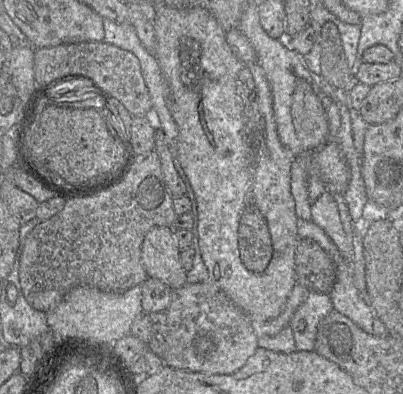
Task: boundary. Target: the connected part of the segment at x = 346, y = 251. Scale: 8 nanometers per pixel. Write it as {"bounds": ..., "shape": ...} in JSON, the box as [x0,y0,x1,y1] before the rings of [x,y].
{"bounds":[311,191,354,278],"shape":[[[325,191],[311,204],[311,220],[321,227],[335,244],[340,256],[351,268],[353,278],[354,253],[352,233],[345,233],[343,229],[333,193]]]}

